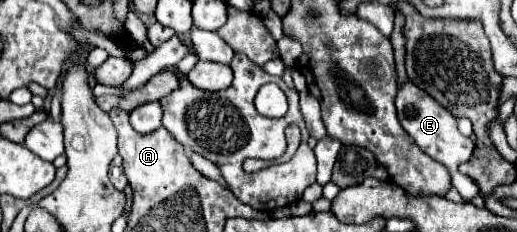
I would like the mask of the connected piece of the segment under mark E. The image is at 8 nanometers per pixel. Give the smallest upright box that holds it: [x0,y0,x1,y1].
[396,82,478,202]

